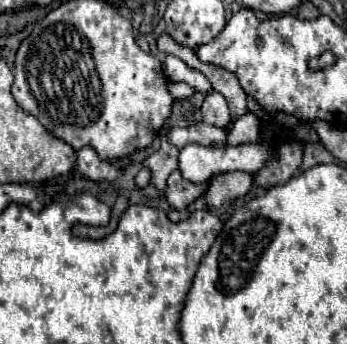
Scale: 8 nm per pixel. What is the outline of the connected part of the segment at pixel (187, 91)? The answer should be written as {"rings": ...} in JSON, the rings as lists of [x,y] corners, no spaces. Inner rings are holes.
{"rings":[[[163,75],[165,83],[167,83],[167,91],[171,91],[171,97],[173,99],[187,99],[193,95],[193,87],[187,85],[187,83],[177,83],[177,81],[171,81],[167,75]]]}

